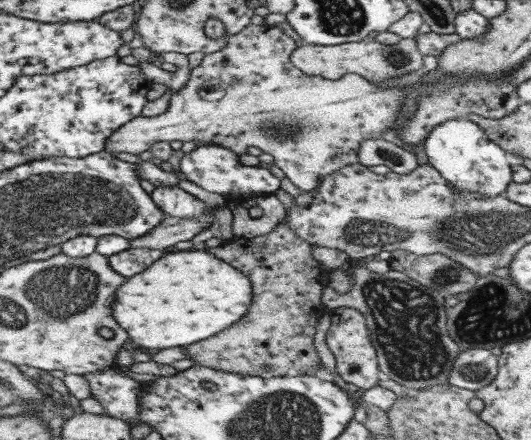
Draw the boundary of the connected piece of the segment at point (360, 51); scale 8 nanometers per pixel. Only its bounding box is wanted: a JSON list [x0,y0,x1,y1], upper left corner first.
[290,37,423,85]

